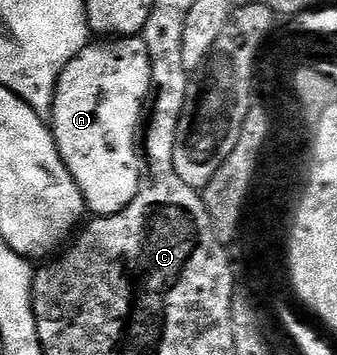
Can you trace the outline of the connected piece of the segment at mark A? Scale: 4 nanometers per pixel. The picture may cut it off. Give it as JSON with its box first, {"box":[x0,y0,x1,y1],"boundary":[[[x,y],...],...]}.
{"box":[52,37,154,219],"boundary":[[[138,37],[110,39],[107,42],[107,45],[95,44],[87,48],[70,65],[69,76],[59,82],[58,96],[54,98],[52,110],[52,130],[63,161],[83,193],[87,210],[99,218],[114,219],[131,208],[144,189],[144,157],[140,152],[140,134],[144,129],[144,114],[154,89],[154,59],[150,56],[145,40]]]}

